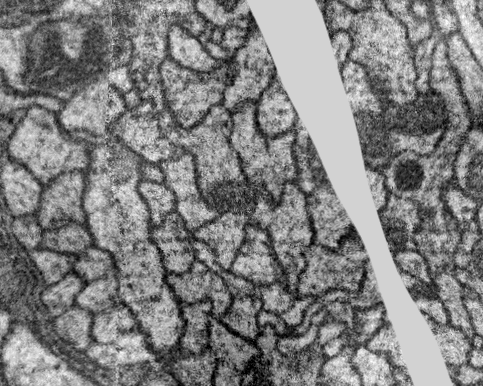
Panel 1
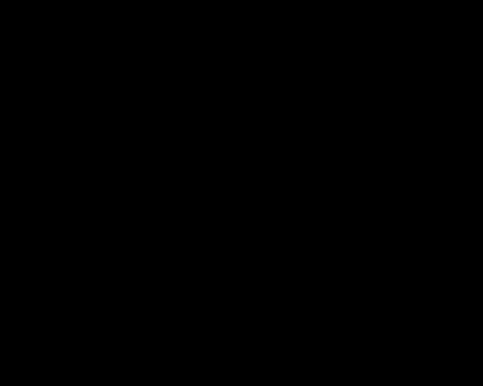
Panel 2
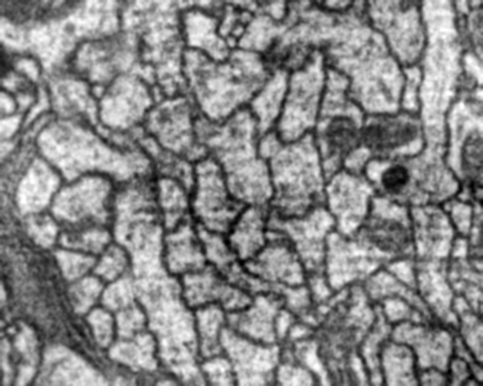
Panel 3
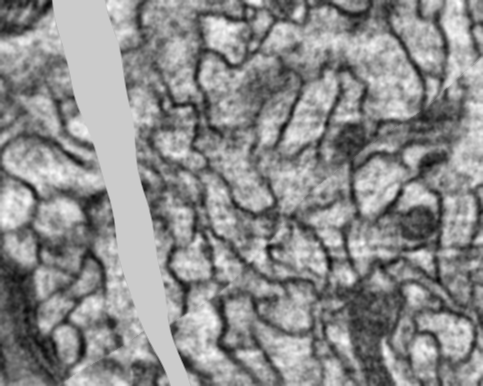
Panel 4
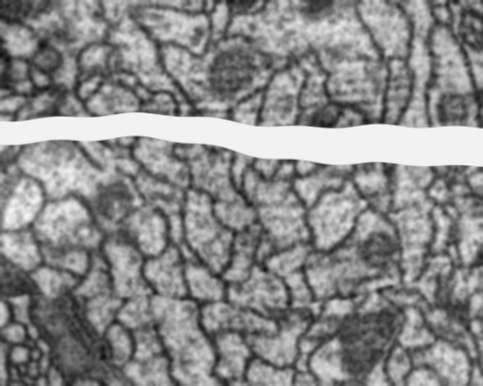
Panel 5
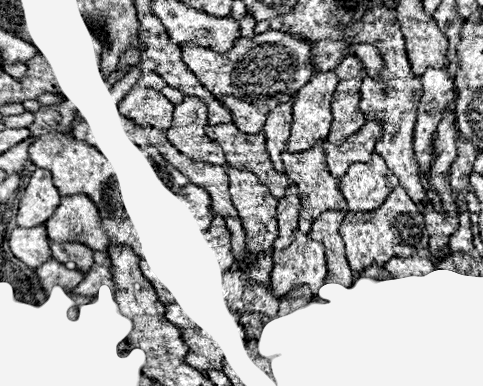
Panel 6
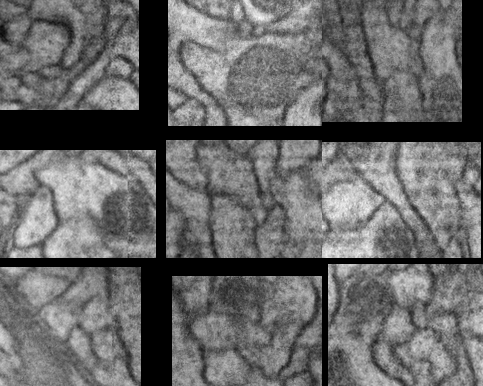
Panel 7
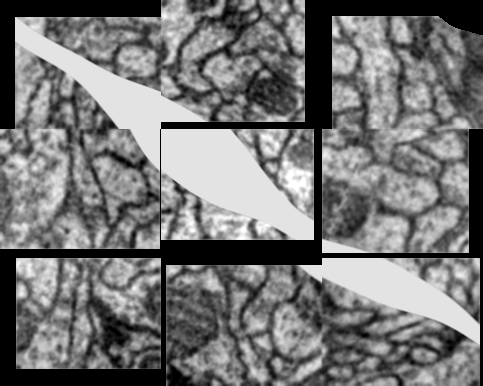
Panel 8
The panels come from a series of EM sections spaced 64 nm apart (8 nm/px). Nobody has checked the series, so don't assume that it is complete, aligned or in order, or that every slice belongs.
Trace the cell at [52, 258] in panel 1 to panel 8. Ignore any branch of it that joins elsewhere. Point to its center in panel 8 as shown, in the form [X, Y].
[445, 145]

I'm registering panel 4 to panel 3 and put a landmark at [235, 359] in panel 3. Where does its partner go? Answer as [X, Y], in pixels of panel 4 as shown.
[268, 344]

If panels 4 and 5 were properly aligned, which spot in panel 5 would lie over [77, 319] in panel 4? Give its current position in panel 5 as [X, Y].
[127, 316]

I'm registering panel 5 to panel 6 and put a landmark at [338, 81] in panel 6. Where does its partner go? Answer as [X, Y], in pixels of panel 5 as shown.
[305, 79]

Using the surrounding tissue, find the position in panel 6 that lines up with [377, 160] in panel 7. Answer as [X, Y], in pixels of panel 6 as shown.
[392, 141]

